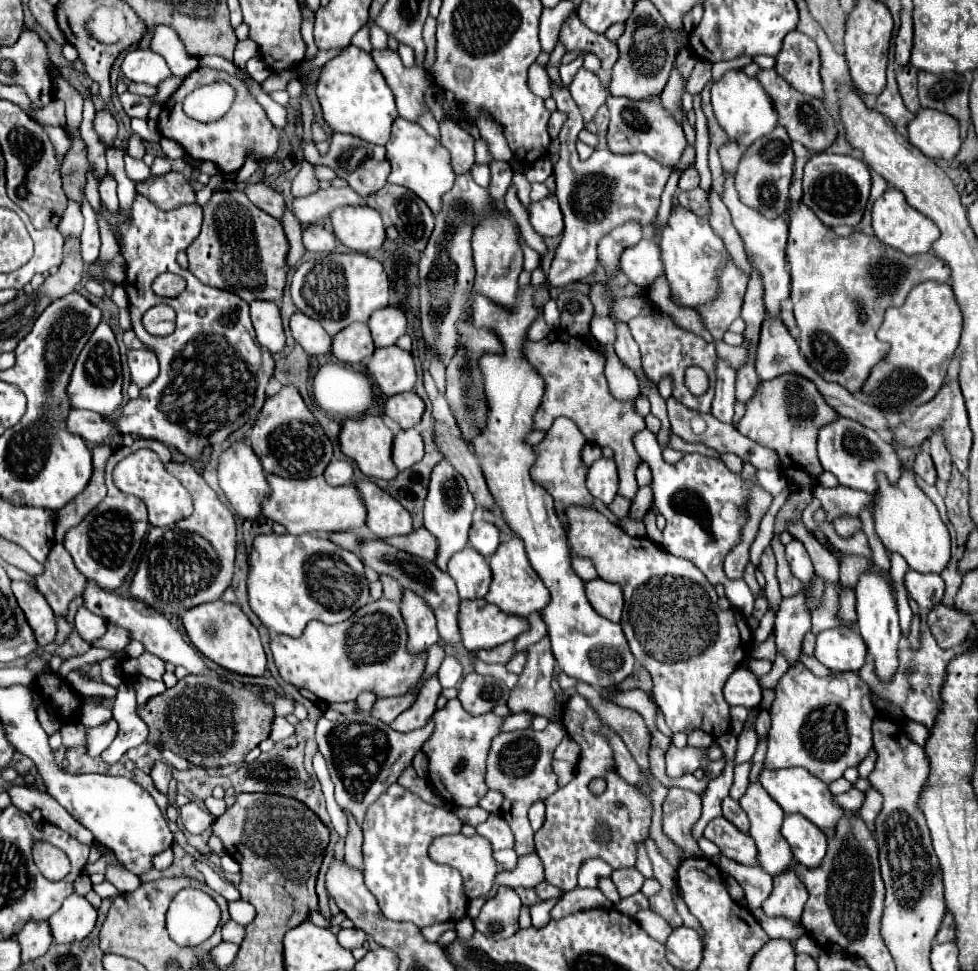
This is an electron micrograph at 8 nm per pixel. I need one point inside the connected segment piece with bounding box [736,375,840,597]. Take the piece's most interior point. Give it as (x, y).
(784, 415)

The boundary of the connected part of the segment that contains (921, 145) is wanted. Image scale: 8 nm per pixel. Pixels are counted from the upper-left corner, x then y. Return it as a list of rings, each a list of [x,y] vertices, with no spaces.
[[[920,109],[908,123],[908,141],[930,159],[952,159],[962,143],[958,125],[948,113]]]

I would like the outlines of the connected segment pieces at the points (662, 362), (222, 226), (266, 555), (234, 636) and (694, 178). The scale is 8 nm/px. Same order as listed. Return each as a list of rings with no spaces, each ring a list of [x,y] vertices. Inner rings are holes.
[[[660,311],[654,313],[654,315],[640,315],[640,317],[630,319],[628,329],[630,329],[634,341],[640,347],[642,367],[644,367],[644,373],[648,375],[648,379],[654,385],[658,385],[660,379],[668,375],[672,379],[672,397],[676,401],[680,401],[684,407],[694,409],[698,413],[710,413],[710,405],[712,405],[712,399],[714,399],[714,387],[716,387],[716,359],[718,359],[716,345],[706,343],[700,335],[678,327],[668,313],[660,313]],[[690,365],[702,367],[710,377],[710,387],[702,397],[694,397],[684,385],[684,371]]]
[[[236,189],[214,191],[202,209],[202,231],[186,249],[192,275],[210,287],[234,291],[246,303],[256,299],[280,301],[288,271],[288,239],[282,223],[260,211],[242,191]]]
[[[310,533],[304,535],[258,535],[252,543],[250,551],[250,569],[248,569],[248,603],[256,617],[268,631],[284,633],[290,637],[300,637],[306,623],[318,619],[322,623],[340,623],[350,619],[360,607],[370,601],[368,595],[368,579],[364,575],[364,565],[352,551],[340,549],[332,541],[324,537],[316,537]]]
[[[222,599],[198,605],[182,615],[184,629],[188,631],[188,637],[192,645],[214,663],[222,665],[224,669],[240,675],[252,675],[260,677],[266,671],[266,653],[260,643],[260,635],[256,627],[248,621],[240,605],[236,603],[224,603]]]
[[[688,167],[688,169],[682,173],[678,187],[680,187],[680,191],[690,191],[690,189],[694,189],[698,183],[700,183],[698,171],[696,171],[694,167]]]

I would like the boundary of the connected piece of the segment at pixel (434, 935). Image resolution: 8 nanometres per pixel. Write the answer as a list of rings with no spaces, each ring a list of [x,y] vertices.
[[[452,921],[424,927],[424,929],[422,929],[422,935],[424,935],[424,939],[426,939],[426,941],[436,941],[436,939],[440,937],[440,933],[444,933],[444,931],[448,931],[448,929],[454,929],[454,923],[452,923]]]

